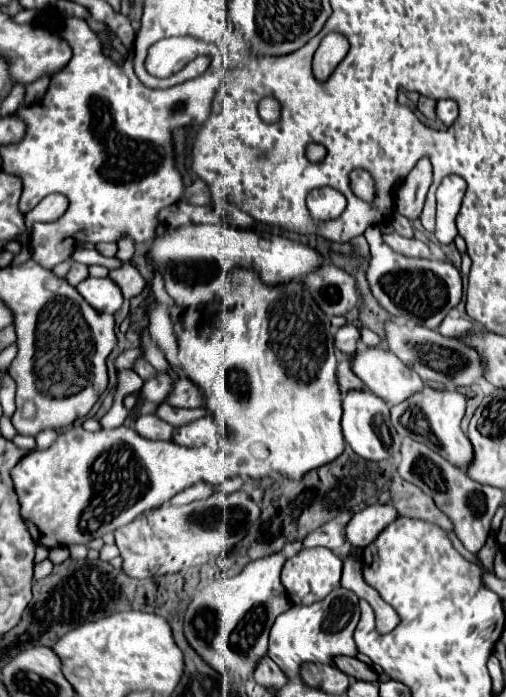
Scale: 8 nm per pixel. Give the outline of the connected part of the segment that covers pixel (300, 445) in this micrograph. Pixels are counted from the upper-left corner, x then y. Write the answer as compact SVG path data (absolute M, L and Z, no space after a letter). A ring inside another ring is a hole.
M234 268L226 280L224 312L216 322L208 318L196 332L196 336L188 336L184 328L174 328L180 364L170 364L170 372L190 378L202 390L206 406L216 414L218 424L224 430L230 430L230 438L222 440L222 436L216 436L216 444L180 450L180 444L176 442L148 440L128 426L102 428L98 432L72 426L60 432L50 448L32 450L10 472L20 502L20 514L34 542L46 548L88 544L90 540L132 522L138 514L160 506L164 500L196 482L218 486L230 476L246 474L264 478L270 472L280 472L298 480L312 468L320 468L340 456L344 450L340 426L342 392L336 374L338 362L334 356L332 324L300 280L266 284L256 270Z

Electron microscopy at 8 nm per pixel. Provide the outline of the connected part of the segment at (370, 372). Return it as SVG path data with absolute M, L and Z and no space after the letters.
M380 346L358 350L352 356L352 372L372 394L390 404L398 404L412 392L420 392L418 388L424 388L424 382L412 368Z

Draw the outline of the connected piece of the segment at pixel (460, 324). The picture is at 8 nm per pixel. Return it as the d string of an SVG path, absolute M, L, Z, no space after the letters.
M446 318L442 324L440 324L440 332L442 334L446 334L446 336L452 336L452 338L456 338L458 334L462 336L464 332L468 332L468 330L474 330L474 324L470 322L470 320L464 320L464 318Z

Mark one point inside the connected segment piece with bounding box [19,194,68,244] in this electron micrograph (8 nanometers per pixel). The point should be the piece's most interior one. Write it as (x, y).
(50, 208)

